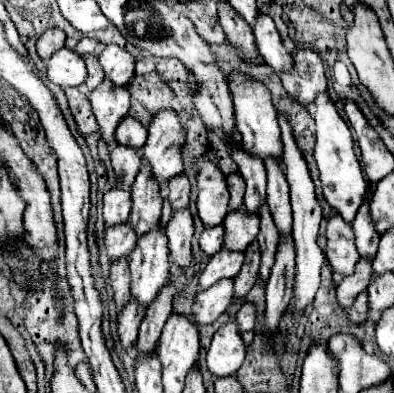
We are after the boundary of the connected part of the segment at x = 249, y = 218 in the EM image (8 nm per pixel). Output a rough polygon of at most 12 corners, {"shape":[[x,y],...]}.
{"shape":[[245,206],[223,220],[225,248],[245,250],[259,232],[259,214]]}

